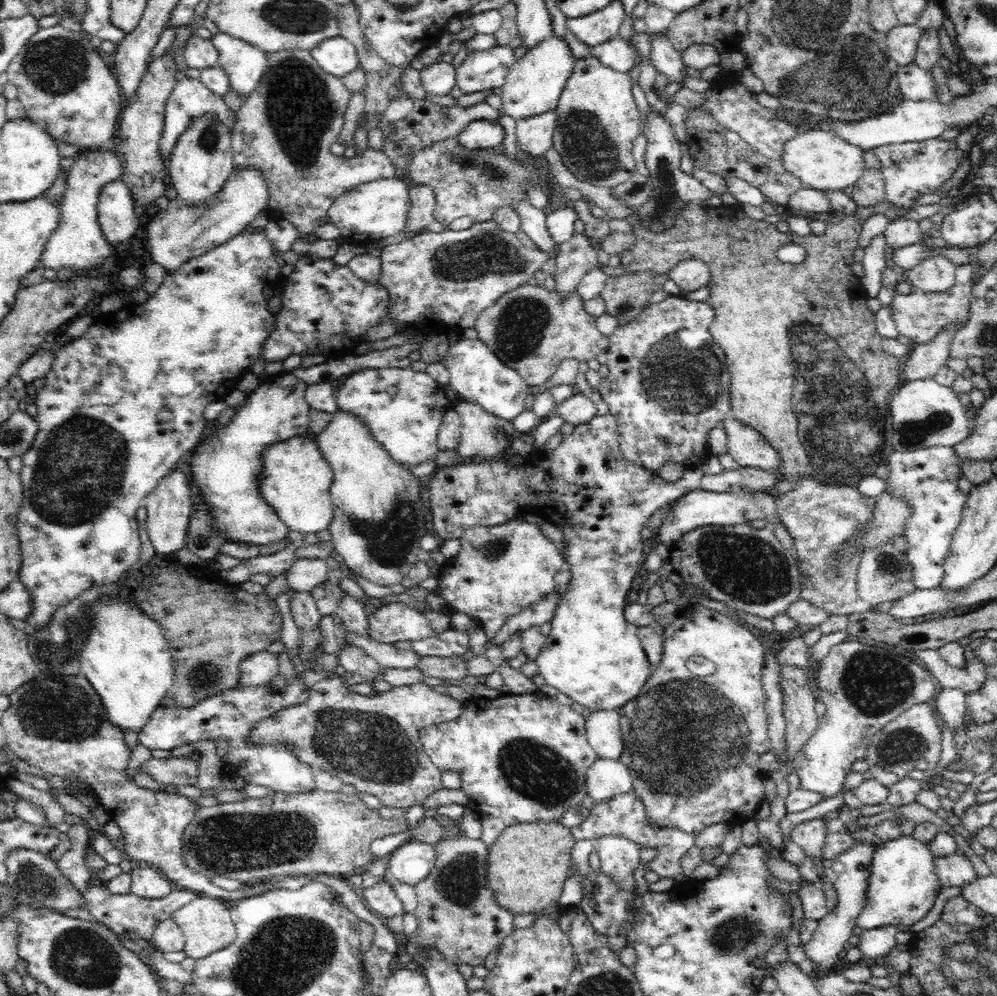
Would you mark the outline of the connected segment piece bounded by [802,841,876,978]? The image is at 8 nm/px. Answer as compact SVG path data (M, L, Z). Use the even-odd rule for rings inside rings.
M862 841L854 842L854 846L842 854L838 854L832 860L822 860L823 878L828 878L834 885L838 893L838 905L835 909L826 913L824 918L818 921L818 926L812 935L812 938L803 944L806 958L814 962L812 977L824 976L828 972L835 971L836 962L845 953L848 944L848 938L852 936L852 928L857 925L858 915L866 906L866 889L870 876L872 855L876 846L864 844Z

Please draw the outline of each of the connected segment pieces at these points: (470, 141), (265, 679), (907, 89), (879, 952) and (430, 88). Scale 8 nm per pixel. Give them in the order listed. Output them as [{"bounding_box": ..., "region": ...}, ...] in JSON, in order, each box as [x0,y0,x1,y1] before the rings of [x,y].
[{"bounding_box":[458,119,504,150],"region":[[[496,119],[475,120],[466,125],[458,138],[467,150],[488,150],[502,144],[504,127]]]},{"bounding_box":[240,652,279,687],"region":[[[258,652],[240,662],[240,687],[268,685],[279,674],[278,656],[270,652]]]},{"bounding_box":[896,64,936,101],"region":[[[913,64],[900,65],[897,68],[896,80],[899,81],[899,94],[901,98],[912,101],[932,100],[936,97],[936,81],[930,72],[919,70]]]},{"bounding_box":[857,925,898,960],"region":[[[894,925],[863,929],[857,946],[862,950],[863,960],[880,960],[880,958],[885,958],[888,952],[898,944],[896,942],[896,933],[898,931],[898,927]]]},{"bounding_box":[420,60,456,96],"region":[[[442,60],[420,70],[421,83],[428,94],[444,96],[456,86],[456,68]]]}]

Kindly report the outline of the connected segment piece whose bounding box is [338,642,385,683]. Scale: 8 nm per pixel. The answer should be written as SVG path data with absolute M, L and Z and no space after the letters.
M346 642L338 654L341 665L347 672L355 673L362 681L372 683L375 678L382 678L384 668L380 667L366 652Z

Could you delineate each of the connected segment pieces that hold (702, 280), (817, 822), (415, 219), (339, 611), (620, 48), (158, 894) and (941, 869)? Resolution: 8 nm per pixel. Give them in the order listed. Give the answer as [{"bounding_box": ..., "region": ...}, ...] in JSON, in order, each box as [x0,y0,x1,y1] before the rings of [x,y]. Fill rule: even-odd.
[{"bounding_box":[669,260,711,294],"region":[[[683,260],[669,270],[669,279],[680,287],[682,294],[695,292],[709,284],[711,280],[710,267],[702,260]]]},{"bounding_box":[791,818,827,858],"region":[[[827,818],[803,821],[801,824],[792,825],[791,840],[796,842],[810,858],[820,858],[822,848],[826,844],[826,821]]]},{"bounding_box":[406,184,436,234],"region":[[[426,184],[416,185],[409,190],[411,208],[406,234],[416,234],[428,231],[427,227],[435,220],[436,194]]]},{"bounding_box":[334,594,369,637],"region":[[[346,594],[339,600],[334,616],[346,626],[348,633],[369,637],[369,611],[364,603]]]},{"bounding_box":[588,36,634,73],"region":[[[616,36],[588,48],[589,54],[597,58],[606,68],[616,72],[628,73],[634,66],[634,51],[620,36]]]},{"bounding_box":[131,867,174,898],"region":[[[137,867],[131,870],[131,893],[140,898],[164,898],[174,889],[159,870]]]},{"bounding_box":[934,853,979,888],"region":[[[952,853],[940,858],[934,857],[934,871],[940,877],[942,886],[961,888],[979,877],[976,875],[972,862],[964,854]]]}]

